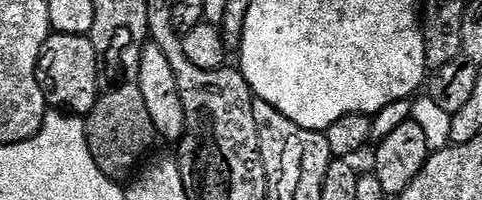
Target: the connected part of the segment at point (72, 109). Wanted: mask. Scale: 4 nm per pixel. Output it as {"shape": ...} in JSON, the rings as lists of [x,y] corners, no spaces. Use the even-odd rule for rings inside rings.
{"shape":[[[52,32],[41,47],[35,74],[48,106],[72,115],[86,115],[93,111],[99,98],[99,60],[90,36]]]}

